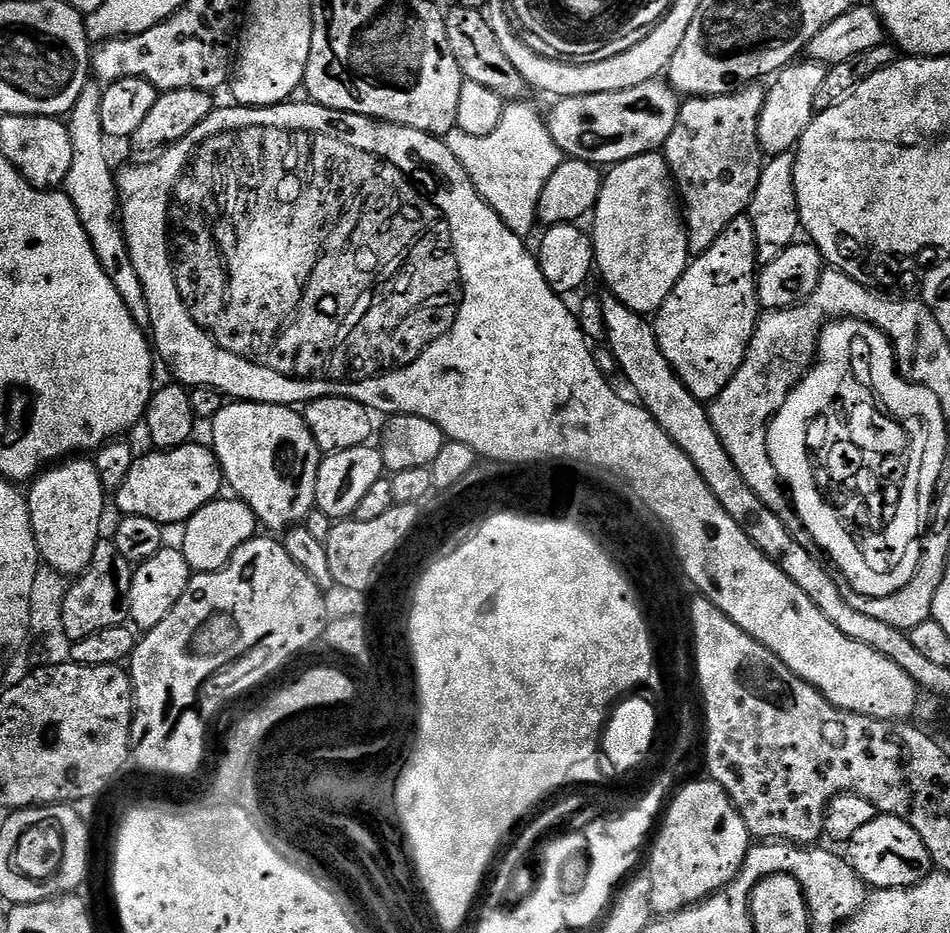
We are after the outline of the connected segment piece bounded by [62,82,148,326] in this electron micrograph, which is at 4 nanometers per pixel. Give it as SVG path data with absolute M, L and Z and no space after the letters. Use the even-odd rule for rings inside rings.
M89 82L67 117L73 158L70 162L70 174L66 174L62 188L68 193L74 210L78 210L78 218L94 246L94 254L98 254L98 262L102 270L108 275L110 282L114 282L118 294L122 294L137 324L144 326L148 324L148 303L144 298L143 281L138 278L130 262L130 254L126 246L114 167L112 168L111 162L108 161L108 148L104 145L106 137L102 130L101 95L101 89L95 83Z

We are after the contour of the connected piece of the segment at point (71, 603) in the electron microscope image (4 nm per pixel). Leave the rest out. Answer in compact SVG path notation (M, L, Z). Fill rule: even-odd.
M101 539L94 550L94 558L90 558L86 570L71 581L65 594L62 625L72 642L90 638L90 634L98 634L98 630L106 630L128 620L128 595L133 571L132 563L118 554L118 546L111 539Z

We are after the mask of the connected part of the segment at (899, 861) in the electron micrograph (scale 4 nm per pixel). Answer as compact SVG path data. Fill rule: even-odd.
M883 814L866 822L866 826L861 826L854 838L848 840L846 859L857 876L872 890L909 888L924 880L934 870L926 842L922 842L922 838L918 838L918 834L914 834L914 830L906 822L902 822L902 818Z

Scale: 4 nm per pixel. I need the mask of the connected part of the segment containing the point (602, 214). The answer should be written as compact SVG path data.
M647 152L609 167L591 220L594 264L609 293L631 312L659 312L690 263L688 229L663 155Z

